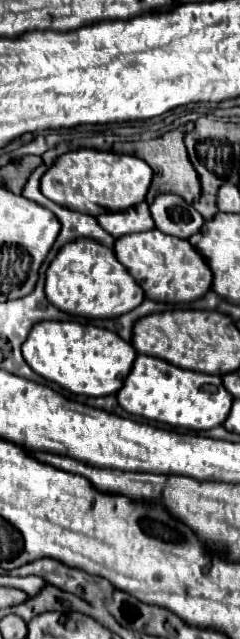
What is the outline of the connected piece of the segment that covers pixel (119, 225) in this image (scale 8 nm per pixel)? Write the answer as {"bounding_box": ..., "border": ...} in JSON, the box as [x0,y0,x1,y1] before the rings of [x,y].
{"bounding_box":[97,203,155,239],"border":[[[147,203],[133,205],[131,209],[125,209],[119,213],[97,215],[97,221],[115,239],[121,235],[129,235],[129,233],[137,233],[137,231],[149,231],[155,227]]]}

